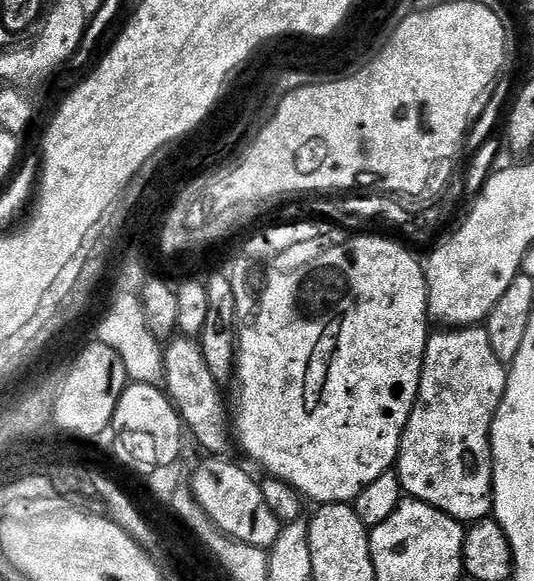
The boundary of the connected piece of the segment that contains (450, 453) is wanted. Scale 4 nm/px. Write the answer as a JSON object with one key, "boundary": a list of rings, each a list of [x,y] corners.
{"boundary":[[[475,325],[441,331],[428,336],[418,396],[400,441],[398,473],[409,499],[430,504],[461,524],[471,524],[492,514],[492,421],[508,387],[509,367],[494,356],[487,329]]]}

